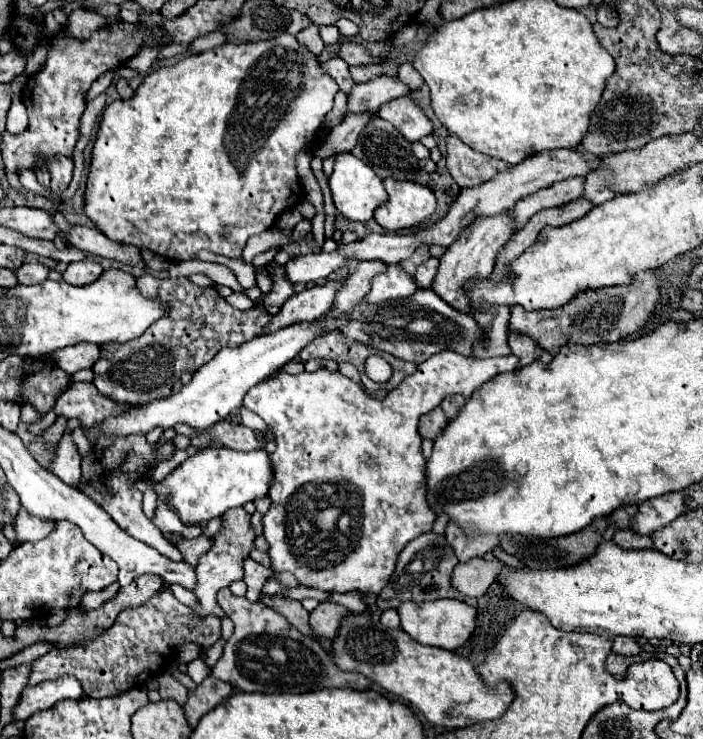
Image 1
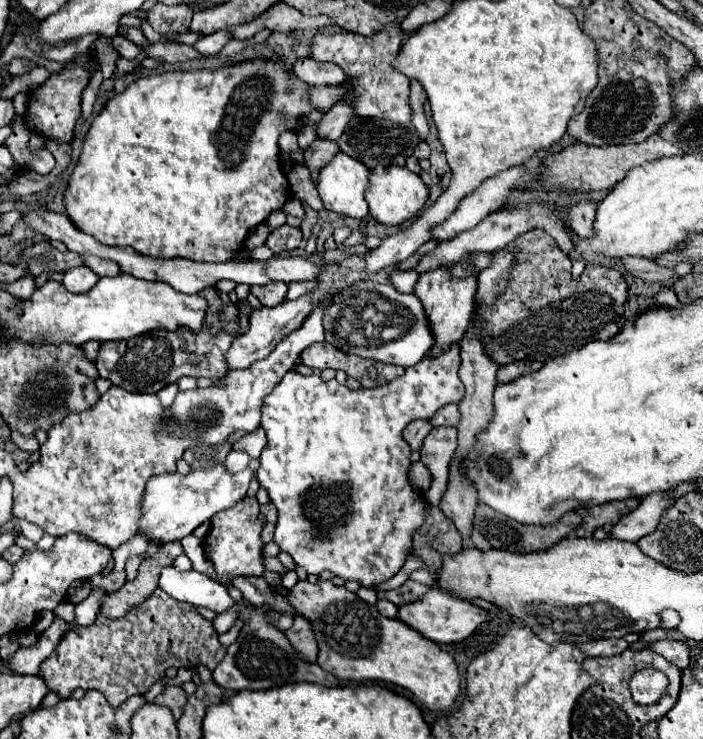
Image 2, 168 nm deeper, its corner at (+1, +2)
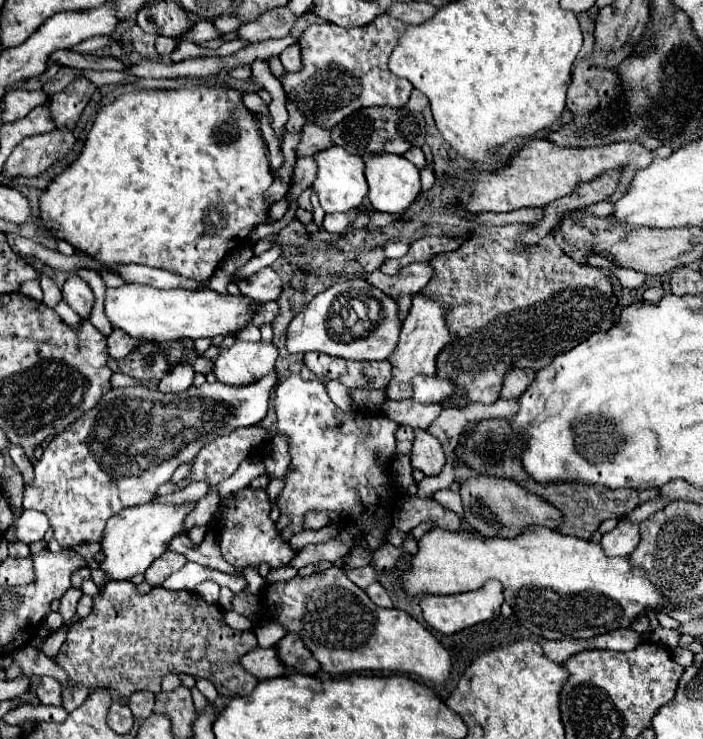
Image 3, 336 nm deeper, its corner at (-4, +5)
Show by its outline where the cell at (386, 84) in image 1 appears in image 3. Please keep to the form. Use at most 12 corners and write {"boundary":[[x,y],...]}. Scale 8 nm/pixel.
{"boundary":[[306,124],[296,146],[296,158],[330,148],[330,130]]}

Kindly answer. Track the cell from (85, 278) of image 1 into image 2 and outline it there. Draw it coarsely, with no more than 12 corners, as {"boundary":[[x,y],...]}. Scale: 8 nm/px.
{"boundary":[[89,267],[65,271],[63,285],[71,293],[85,293],[99,275]]}

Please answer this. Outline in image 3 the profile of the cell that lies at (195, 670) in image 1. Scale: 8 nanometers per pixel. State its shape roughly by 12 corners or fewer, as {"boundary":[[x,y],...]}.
{"boundary":[[206,679],[198,680],[196,687],[209,702],[219,695],[214,685]]}

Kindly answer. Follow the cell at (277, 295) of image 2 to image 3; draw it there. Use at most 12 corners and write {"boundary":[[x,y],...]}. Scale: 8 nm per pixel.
{"boundary":[[272,268],[238,280],[256,302],[278,300],[282,280]]}

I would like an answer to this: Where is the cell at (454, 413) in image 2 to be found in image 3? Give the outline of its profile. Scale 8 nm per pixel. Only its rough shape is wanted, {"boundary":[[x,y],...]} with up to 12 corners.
{"boundary":[[386,400],[380,410],[398,424],[426,428],[444,410],[414,400]]}

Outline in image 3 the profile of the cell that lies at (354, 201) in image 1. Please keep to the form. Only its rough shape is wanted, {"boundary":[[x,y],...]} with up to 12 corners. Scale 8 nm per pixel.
{"boundary":[[342,146],[314,154],[324,212],[356,210],[368,194],[362,158]]}

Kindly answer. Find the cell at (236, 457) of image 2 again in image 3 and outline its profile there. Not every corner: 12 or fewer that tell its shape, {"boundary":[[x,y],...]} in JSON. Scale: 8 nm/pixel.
{"boundary":[[216,486],[198,501],[186,517],[185,531],[206,525],[217,510],[221,500]]}

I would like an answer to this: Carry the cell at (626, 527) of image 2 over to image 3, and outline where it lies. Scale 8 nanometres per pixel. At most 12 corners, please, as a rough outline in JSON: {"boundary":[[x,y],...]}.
{"boundary":[[620,520],[602,536],[612,558],[630,556],[638,546],[638,524]]}

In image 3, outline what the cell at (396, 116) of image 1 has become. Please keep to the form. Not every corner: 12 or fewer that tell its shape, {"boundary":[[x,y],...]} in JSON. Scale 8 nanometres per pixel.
{"boundary":[[312,24],[288,100],[330,130],[366,106],[406,106],[388,68],[406,30]]}

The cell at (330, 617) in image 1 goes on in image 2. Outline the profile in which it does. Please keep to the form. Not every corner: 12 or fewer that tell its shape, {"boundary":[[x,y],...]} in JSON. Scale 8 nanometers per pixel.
{"boundary":[[297,615],[285,635],[303,659],[317,661],[313,625]]}

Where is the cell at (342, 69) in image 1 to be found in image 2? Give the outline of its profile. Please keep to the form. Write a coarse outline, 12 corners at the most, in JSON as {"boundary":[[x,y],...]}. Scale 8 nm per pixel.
{"boundary":[[299,59],[293,71],[309,85],[341,85],[339,65]]}

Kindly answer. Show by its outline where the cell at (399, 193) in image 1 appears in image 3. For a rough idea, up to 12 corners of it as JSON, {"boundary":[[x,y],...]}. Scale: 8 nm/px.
{"boundary":[[364,154],[368,198],[378,212],[404,212],[420,172],[404,156]]}

